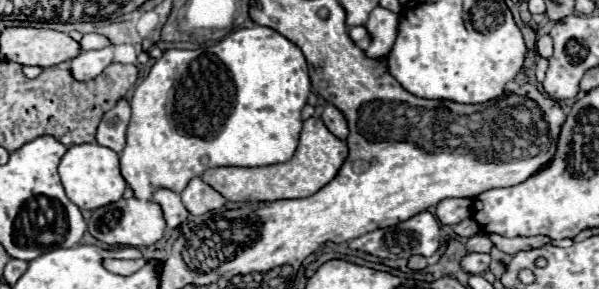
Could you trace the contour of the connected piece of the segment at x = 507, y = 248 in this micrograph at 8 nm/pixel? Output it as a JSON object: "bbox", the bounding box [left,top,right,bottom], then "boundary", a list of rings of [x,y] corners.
{"bbox":[484,233,550,255],"boundary":[[[484,233],[490,237],[490,241],[504,253],[510,253],[510,255],[516,255],[520,251],[528,251],[528,249],[534,249],[534,247],[542,247],[542,245],[548,245],[550,243],[550,237],[514,237],[514,239],[508,239],[508,237],[502,237],[502,235],[490,235],[490,233]]]}

